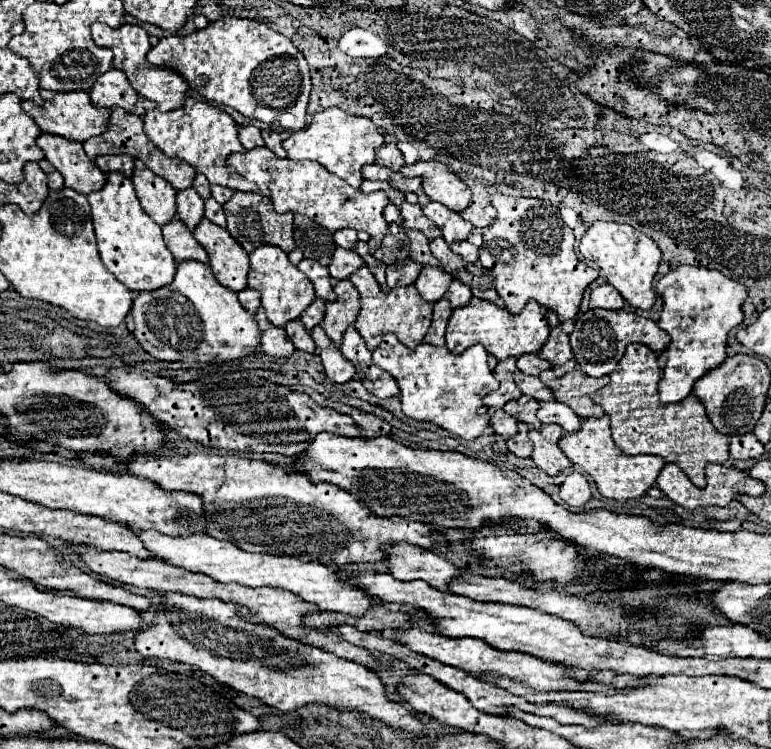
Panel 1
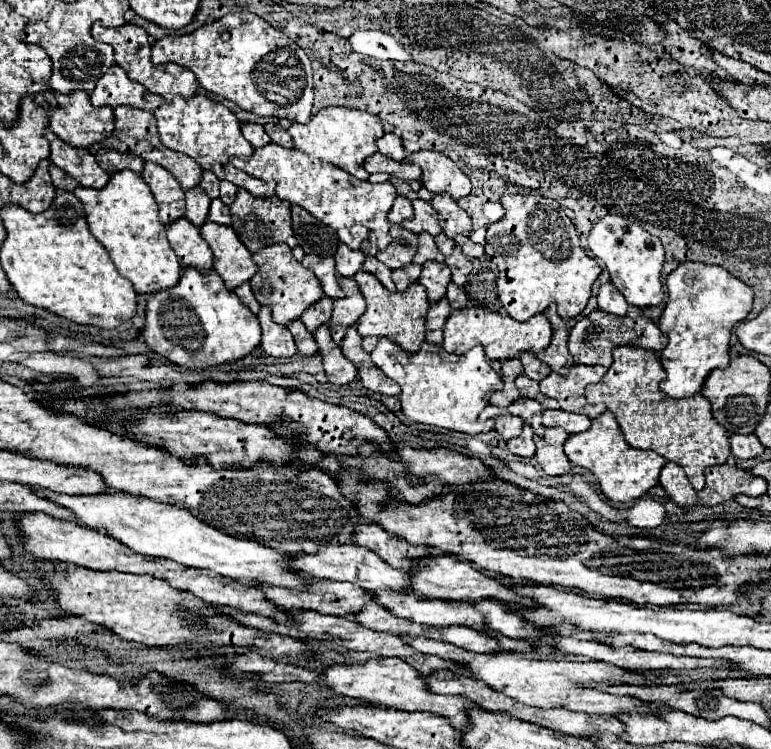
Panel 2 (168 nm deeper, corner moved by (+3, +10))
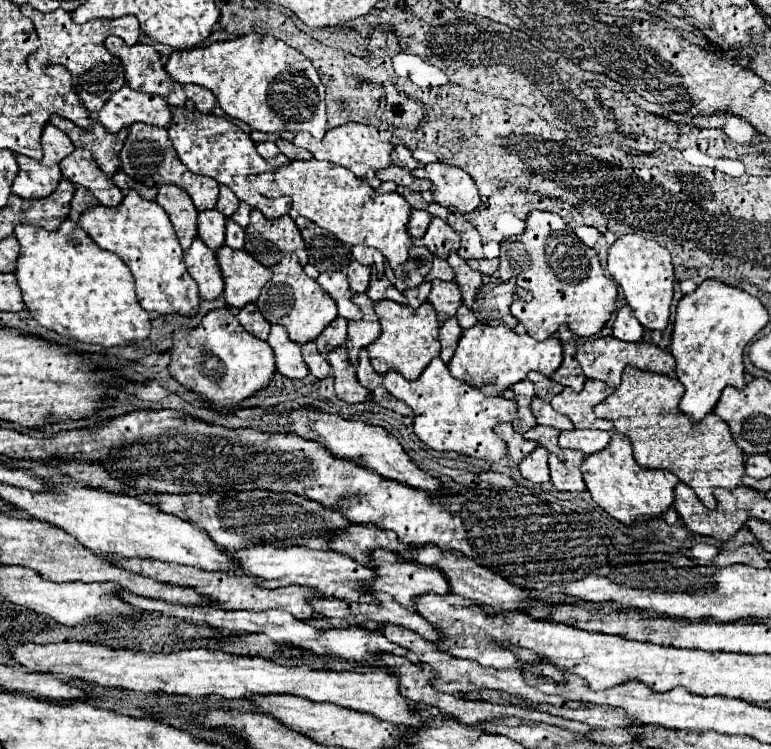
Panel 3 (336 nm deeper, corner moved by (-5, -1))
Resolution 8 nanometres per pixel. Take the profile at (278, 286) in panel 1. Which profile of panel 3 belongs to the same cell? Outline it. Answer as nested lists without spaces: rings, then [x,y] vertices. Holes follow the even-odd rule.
[[[285,255],[277,265],[271,267],[271,271],[273,271],[273,277],[269,283],[265,283],[257,299],[257,307],[261,309],[263,317],[269,323],[283,325],[291,341],[305,343],[315,339],[337,317],[335,301],[321,289],[321,285],[315,279],[305,275],[295,255]]]

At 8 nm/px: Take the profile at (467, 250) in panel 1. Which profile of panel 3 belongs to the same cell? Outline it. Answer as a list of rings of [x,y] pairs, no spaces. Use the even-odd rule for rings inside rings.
[[[471,259],[467,263],[469,263],[469,267],[481,271],[483,275],[493,275],[499,267],[499,259]]]

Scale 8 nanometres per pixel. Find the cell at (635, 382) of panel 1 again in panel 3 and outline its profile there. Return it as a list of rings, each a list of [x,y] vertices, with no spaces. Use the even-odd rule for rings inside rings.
[[[625,367],[621,385],[595,407],[597,417],[613,419],[615,431],[631,439],[635,461],[647,469],[669,469],[679,481],[693,487],[707,509],[715,509],[715,487],[733,489],[745,473],[743,451],[731,437],[727,423],[709,413],[703,421],[693,421],[679,411],[677,403],[683,395],[683,385],[667,375]]]

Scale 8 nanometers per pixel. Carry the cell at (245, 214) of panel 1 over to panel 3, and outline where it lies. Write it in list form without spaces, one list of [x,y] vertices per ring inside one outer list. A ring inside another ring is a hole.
[[[253,209],[251,223],[245,229],[243,249],[265,267],[275,265],[287,253],[295,253],[301,265],[307,263],[305,243],[291,215],[283,215],[279,219],[267,219],[263,217],[261,211]]]

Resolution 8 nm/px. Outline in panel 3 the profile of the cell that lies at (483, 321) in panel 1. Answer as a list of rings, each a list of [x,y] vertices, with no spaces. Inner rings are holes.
[[[475,325],[463,331],[455,355],[449,361],[451,375],[463,379],[471,385],[497,385],[497,391],[503,393],[513,383],[527,377],[529,371],[541,371],[543,375],[551,375],[563,359],[561,341],[551,335],[545,341],[535,341],[527,333],[519,335],[505,325]]]

